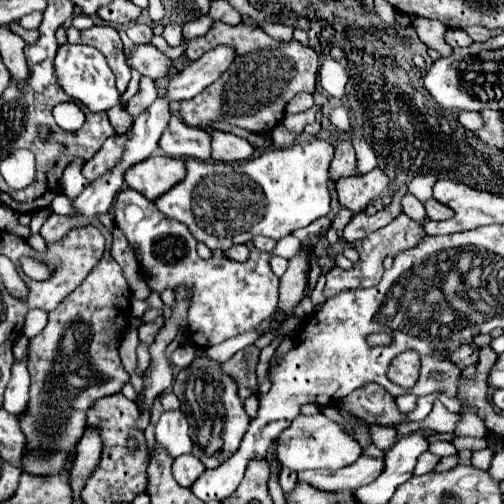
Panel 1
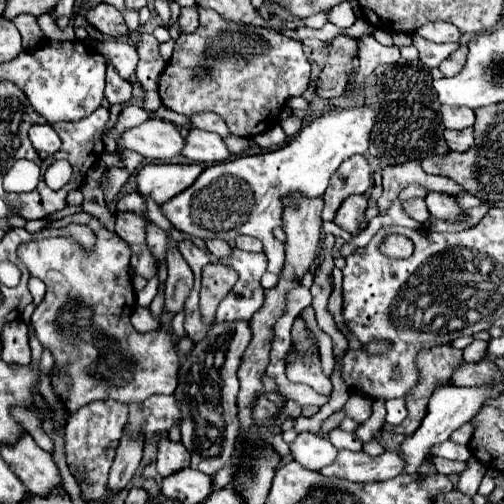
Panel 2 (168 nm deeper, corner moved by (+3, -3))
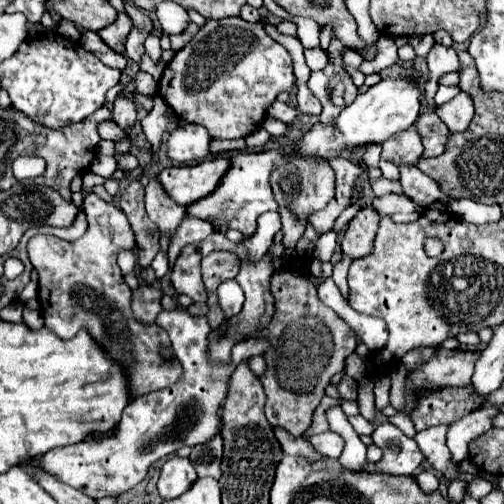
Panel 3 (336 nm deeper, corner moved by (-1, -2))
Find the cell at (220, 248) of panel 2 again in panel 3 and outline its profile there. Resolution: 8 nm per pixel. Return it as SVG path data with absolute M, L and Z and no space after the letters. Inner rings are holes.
M184 217L184 221L180 223L176 235L172 237L172 243L170 243L170 249L168 249L170 265L176 263L176 257L180 255L180 249L184 245L200 243L200 241L204 241L212 233L214 233L214 227L208 221L200 221L196 217Z

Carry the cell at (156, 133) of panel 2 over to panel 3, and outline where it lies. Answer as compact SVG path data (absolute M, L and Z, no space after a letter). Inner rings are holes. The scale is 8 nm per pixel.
M112 119L110 121L104 121L100 125L100 137L102 139L112 139L114 143L116 141L124 141L124 137L128 137L128 133L124 133L124 129L120 129Z

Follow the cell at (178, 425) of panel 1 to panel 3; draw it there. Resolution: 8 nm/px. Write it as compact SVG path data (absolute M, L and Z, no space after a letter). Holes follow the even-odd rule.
M172 455L160 469L158 491L164 499L174 499L174 497L182 495L196 479L198 479L198 475L196 475L190 459Z

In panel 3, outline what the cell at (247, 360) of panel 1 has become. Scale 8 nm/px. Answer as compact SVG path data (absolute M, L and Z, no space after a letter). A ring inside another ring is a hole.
M274 429L274 435L276 435L276 439L280 441L284 455L306 457L306 459L310 459L310 461L322 459L306 439L302 439L302 437L292 437L286 429Z

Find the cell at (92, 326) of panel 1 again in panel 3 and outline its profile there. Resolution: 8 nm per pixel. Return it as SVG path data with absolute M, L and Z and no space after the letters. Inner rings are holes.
M94 193L84 197L84 213L88 231L78 241L62 241L50 235L36 235L28 241L30 261L40 275L38 303L44 327L60 339L72 339L80 329L88 331L110 353L110 359L122 367L130 387L130 399L174 385L182 375L182 365L172 353L168 333L158 325L142 325L132 317L132 291L124 283L116 261L118 253L136 247L126 215ZM162 349L170 351L170 357L164 357Z

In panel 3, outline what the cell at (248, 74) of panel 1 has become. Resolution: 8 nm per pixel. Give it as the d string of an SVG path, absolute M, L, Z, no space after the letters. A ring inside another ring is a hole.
M224 17L206 19L198 35L174 55L160 77L158 95L172 107L178 117L186 119L188 123L204 125L212 137L238 139L254 133L266 119L268 105L272 105L278 93L292 91L294 85L296 75L292 69L292 55L288 49L268 37L262 23L248 23L242 17Z

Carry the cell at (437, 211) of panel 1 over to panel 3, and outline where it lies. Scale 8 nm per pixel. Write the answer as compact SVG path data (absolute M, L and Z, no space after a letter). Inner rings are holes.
M394 193L392 195L384 195L384 197L376 197L372 207L380 215L386 215L386 217L390 217L396 223L412 223L424 211L420 205L416 205L406 195L394 195Z

